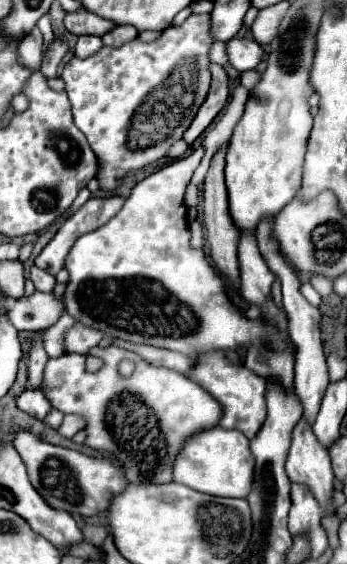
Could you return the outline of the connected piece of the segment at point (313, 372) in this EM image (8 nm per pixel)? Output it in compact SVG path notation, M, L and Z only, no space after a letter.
M263 220L257 228L257 242L259 242L259 250L269 266L269 270L281 280L283 284L283 308L287 312L287 320L289 320L289 336L291 342L295 344L295 394L299 396L301 404L303 404L303 416L313 422L317 416L317 408L323 400L325 388L329 384L329 374L327 374L327 362L325 362L325 352L323 352L323 342L321 342L321 330L319 330L319 320L321 314L317 308L313 308L299 292L301 286L301 278L297 276L297 272L289 266L289 262L283 260L281 252L277 250L277 242L271 238L271 228L273 228L273 220Z

